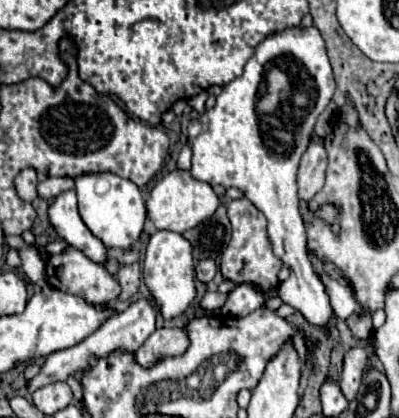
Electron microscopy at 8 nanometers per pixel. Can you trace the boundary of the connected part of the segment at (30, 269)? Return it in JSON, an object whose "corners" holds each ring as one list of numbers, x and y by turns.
{"corners":[[25,248,25,250,21,250,19,254,21,254,21,260,23,260,21,270,27,274,27,278,29,278,33,284,37,284,37,286,45,286,45,284,47,284,45,274,43,274,45,262,39,258,37,248]]}

